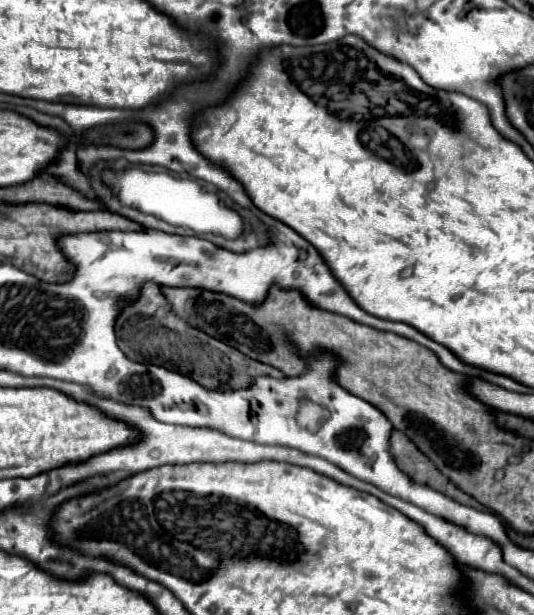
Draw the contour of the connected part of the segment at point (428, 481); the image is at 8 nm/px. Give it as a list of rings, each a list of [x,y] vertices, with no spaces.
[[[392,428],[392,434],[390,434],[390,454],[396,462],[396,466],[408,476],[412,478],[416,484],[426,484],[430,488],[434,488],[436,492],[442,492],[446,494],[448,498],[460,502],[460,504],[466,504],[466,506],[472,506],[472,508],[478,508],[482,512],[492,512],[490,508],[478,504],[472,496],[468,496],[466,492],[462,492],[452,480],[448,480],[444,474],[440,474],[440,470],[436,470],[436,466],[428,460],[426,454],[422,454],[414,444],[412,440]]]

